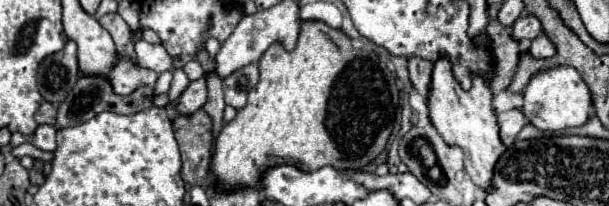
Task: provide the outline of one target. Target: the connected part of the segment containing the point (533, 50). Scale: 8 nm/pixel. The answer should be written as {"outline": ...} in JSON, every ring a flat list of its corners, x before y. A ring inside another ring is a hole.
{"outline":[[541,34,539,38,535,38,533,44,531,44,531,48,529,48,529,54,535,56,535,58,551,58,555,52,557,52,555,44,545,34]]}

